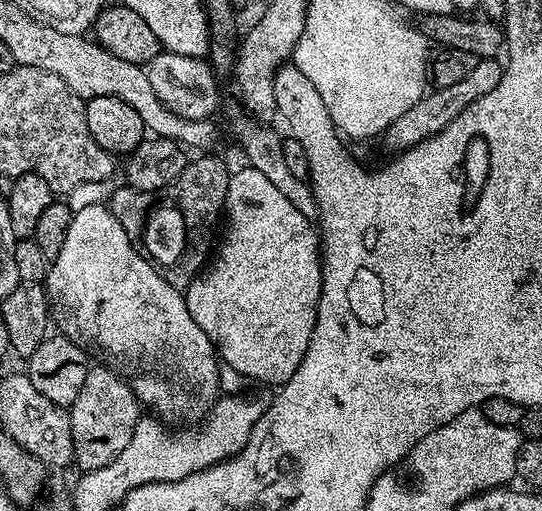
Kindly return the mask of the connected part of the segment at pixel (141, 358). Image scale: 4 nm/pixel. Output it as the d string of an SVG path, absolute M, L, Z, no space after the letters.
M106 204L74 210L60 253L49 261L45 288L49 313L59 324L58 332L88 351L100 349L106 360L128 378L140 406L147 405L164 422L195 421L207 416L220 396L221 364L209 335L197 327L189 315L187 298L156 271L154 265L129 239L125 227L111 214Z

